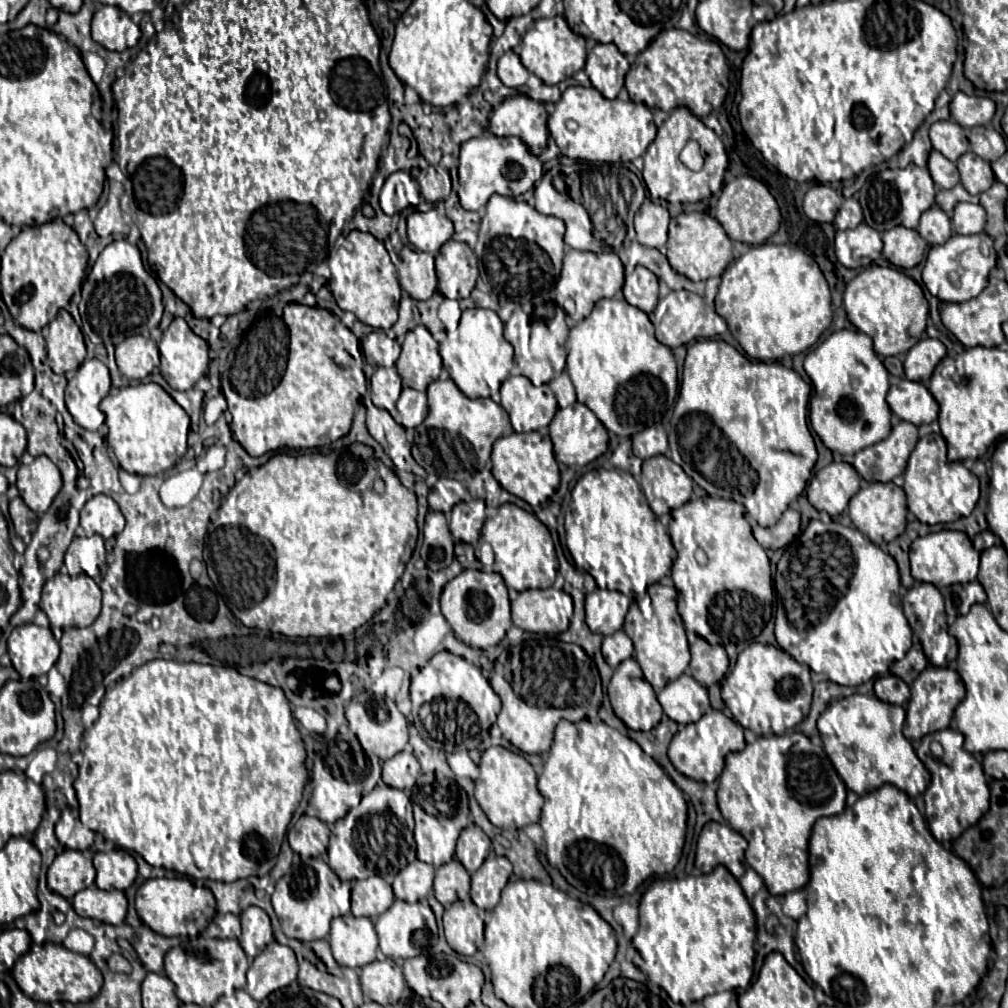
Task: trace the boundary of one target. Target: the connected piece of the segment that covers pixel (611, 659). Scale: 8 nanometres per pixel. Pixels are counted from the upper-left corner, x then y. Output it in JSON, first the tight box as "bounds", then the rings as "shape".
{"bounds":[603,631,633,669],"shape":[[[617,631],[613,635],[603,637],[603,657],[615,669],[621,661],[633,657],[633,643],[625,635],[625,631]]]}

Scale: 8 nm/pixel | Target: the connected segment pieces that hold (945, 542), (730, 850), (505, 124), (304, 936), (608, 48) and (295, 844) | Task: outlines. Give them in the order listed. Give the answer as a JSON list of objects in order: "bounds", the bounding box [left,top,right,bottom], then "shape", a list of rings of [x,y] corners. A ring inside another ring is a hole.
[{"bounds":[909,531,979,589],"shape":[[[939,531],[919,537],[915,539],[915,545],[911,545],[909,557],[911,557],[911,575],[917,581],[935,585],[937,589],[955,583],[975,581],[979,571],[979,551],[975,551],[971,539],[963,531]]]},{"bounds":[695,821,747,877],"shape":[[[709,821],[697,841],[695,867],[701,873],[711,873],[717,865],[727,867],[733,877],[745,873],[745,849],[747,841],[729,825]]]},{"bounds":[489,93,549,155],"shape":[[[517,93],[503,101],[491,115],[489,131],[497,137],[521,137],[531,147],[531,153],[541,155],[549,137],[547,111],[543,103],[525,96]]]},{"bounds":[271,859,351,941],"shape":[[[311,859],[307,863],[297,861],[291,871],[275,883],[275,893],[271,895],[271,901],[279,917],[281,929],[287,937],[299,941],[325,939],[331,919],[350,911],[351,883],[339,881],[339,877],[329,869],[323,859]]]},{"bounds":[585,43,629,99],"shape":[[[597,43],[587,55],[585,73],[589,75],[593,87],[599,89],[599,93],[603,93],[603,97],[607,99],[617,97],[617,93],[623,87],[627,71],[629,61],[623,53],[619,53],[619,49],[615,49],[615,45]]]},{"bounds":[287,815,329,859],"shape":[[[303,815],[289,831],[287,835],[289,845],[295,853],[299,853],[303,859],[305,857],[323,857],[327,851],[327,839],[329,839],[329,829],[323,821],[317,817]]]}]

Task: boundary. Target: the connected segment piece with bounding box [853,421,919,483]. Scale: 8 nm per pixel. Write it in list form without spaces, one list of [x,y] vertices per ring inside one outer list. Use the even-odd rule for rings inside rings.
[[[899,421],[887,439],[861,449],[855,453],[853,467],[865,481],[893,481],[893,477],[903,475],[907,459],[915,449],[919,431],[907,421]]]

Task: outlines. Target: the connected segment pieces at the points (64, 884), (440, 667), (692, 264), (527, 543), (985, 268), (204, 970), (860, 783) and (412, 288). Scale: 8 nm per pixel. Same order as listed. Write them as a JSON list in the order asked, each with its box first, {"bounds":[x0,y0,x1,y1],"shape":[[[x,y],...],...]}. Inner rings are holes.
[{"bounds":[47,851,95,899],"shape":[[[63,851],[57,855],[47,871],[47,885],[53,893],[71,899],[81,889],[91,887],[95,881],[93,863],[81,851]]]},{"bounds":[411,651,501,751],"shape":[[[441,651],[437,655],[431,657],[431,661],[427,661],[425,667],[419,669],[419,673],[415,677],[411,677],[411,701],[413,701],[413,725],[419,729],[419,733],[427,735],[427,743],[435,749],[447,749],[453,751],[457,745],[457,737],[459,737],[459,747],[467,747],[473,743],[479,743],[481,737],[489,731],[489,727],[495,723],[495,717],[501,709],[501,699],[499,695],[493,691],[493,687],[489,685],[489,681],[483,677],[481,669],[467,663],[463,657],[457,657],[449,651]],[[433,699],[445,699],[447,703],[447,719],[443,729],[443,737],[445,741],[433,741],[429,739],[429,733],[423,727],[423,721],[419,719],[419,709],[423,703],[431,703]]]},{"bounds":[667,213,733,281],"shape":[[[681,213],[673,217],[669,225],[667,259],[677,273],[689,277],[691,281],[705,281],[709,277],[719,277],[725,271],[733,259],[733,245],[723,233],[723,227],[707,213]]]},{"bounds":[479,503,558,591],"shape":[[[505,503],[497,509],[497,515],[487,519],[481,530],[479,548],[488,543],[493,547],[495,559],[492,565],[493,572],[499,573],[505,579],[505,585],[515,591],[525,589],[547,589],[553,585],[558,561],[555,547],[547,527],[531,513],[523,511],[517,505]]]},{"bounds":[923,233,997,303],"shape":[[[987,233],[977,235],[951,235],[951,239],[943,245],[933,245],[925,267],[923,267],[923,283],[929,293],[945,303],[963,303],[977,297],[985,285],[989,271],[995,267],[997,255],[993,249],[993,239]]]},{"bounds":[165,937,249,1007],"shape":[[[197,937],[187,945],[171,949],[165,957],[165,975],[175,983],[175,995],[181,1003],[195,1003],[199,1007],[211,1007],[223,993],[245,987],[245,973],[249,969],[247,955],[237,939],[211,939]]]},{"bounds":[817,693,931,797],"shape":[[[861,693],[845,697],[825,709],[817,721],[817,729],[821,733],[825,753],[847,789],[857,795],[865,795],[885,783],[891,783],[909,797],[917,797],[927,789],[931,775],[915,755],[911,743],[903,737],[905,719],[906,711],[902,706]]]},{"bounds":[397,247,437,301],"shape":[[[403,247],[399,257],[401,257],[401,263],[397,265],[397,273],[399,273],[401,289],[407,291],[413,299],[419,299],[419,301],[429,299],[437,289],[433,255]]]}]

